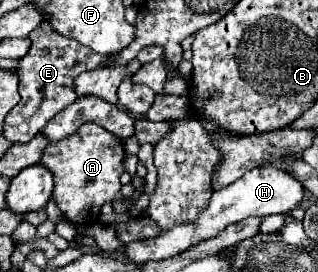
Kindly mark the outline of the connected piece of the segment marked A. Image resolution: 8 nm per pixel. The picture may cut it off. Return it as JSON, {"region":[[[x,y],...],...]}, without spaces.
{"region":[[[83,124],[75,134],[45,148],[41,164],[53,174],[53,198],[63,216],[75,226],[89,226],[99,220],[105,202],[123,200],[121,174],[125,172],[123,142],[97,124]]]}

